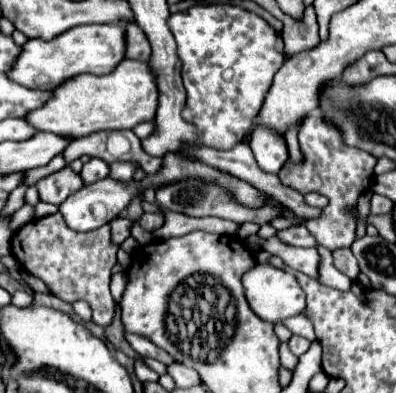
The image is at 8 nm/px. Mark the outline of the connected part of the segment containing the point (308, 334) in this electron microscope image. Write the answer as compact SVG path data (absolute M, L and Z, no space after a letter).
M300 313L300 315L294 315L294 317L290 317L290 319L284 319L284 327L288 327L294 335L306 337L308 341L314 341L314 339L316 339L312 325L308 323L306 315L302 315L302 313Z

